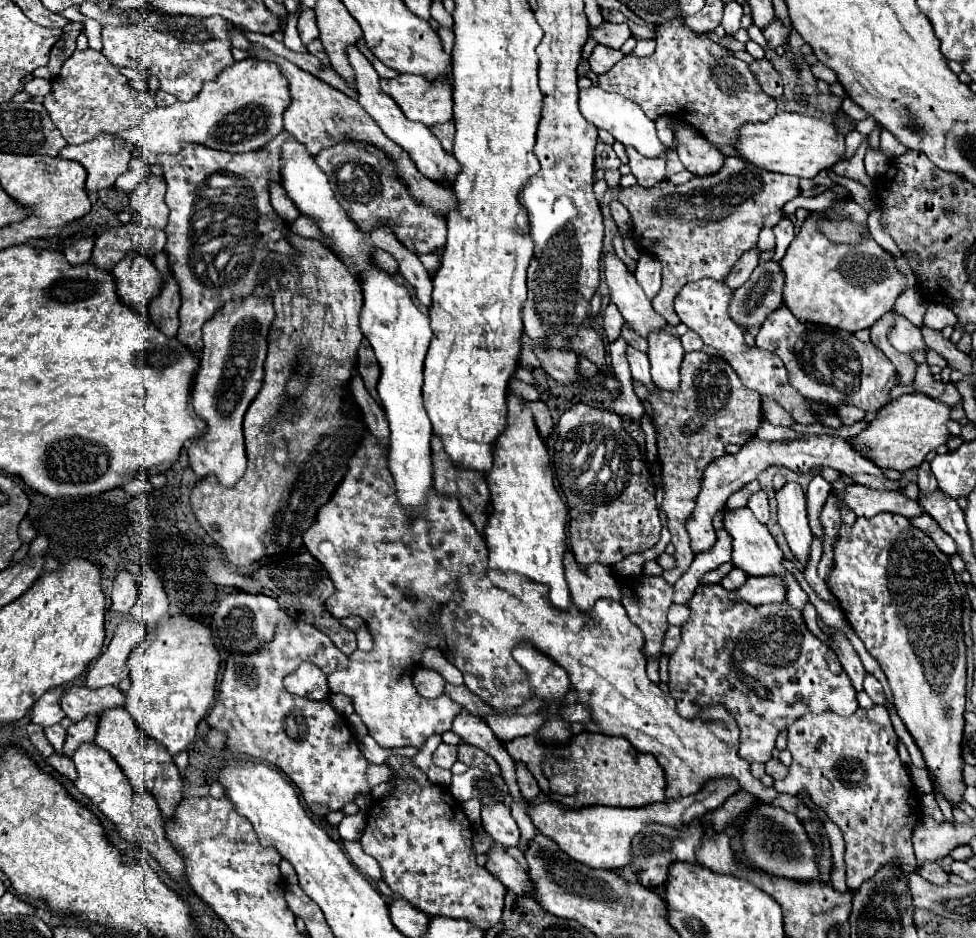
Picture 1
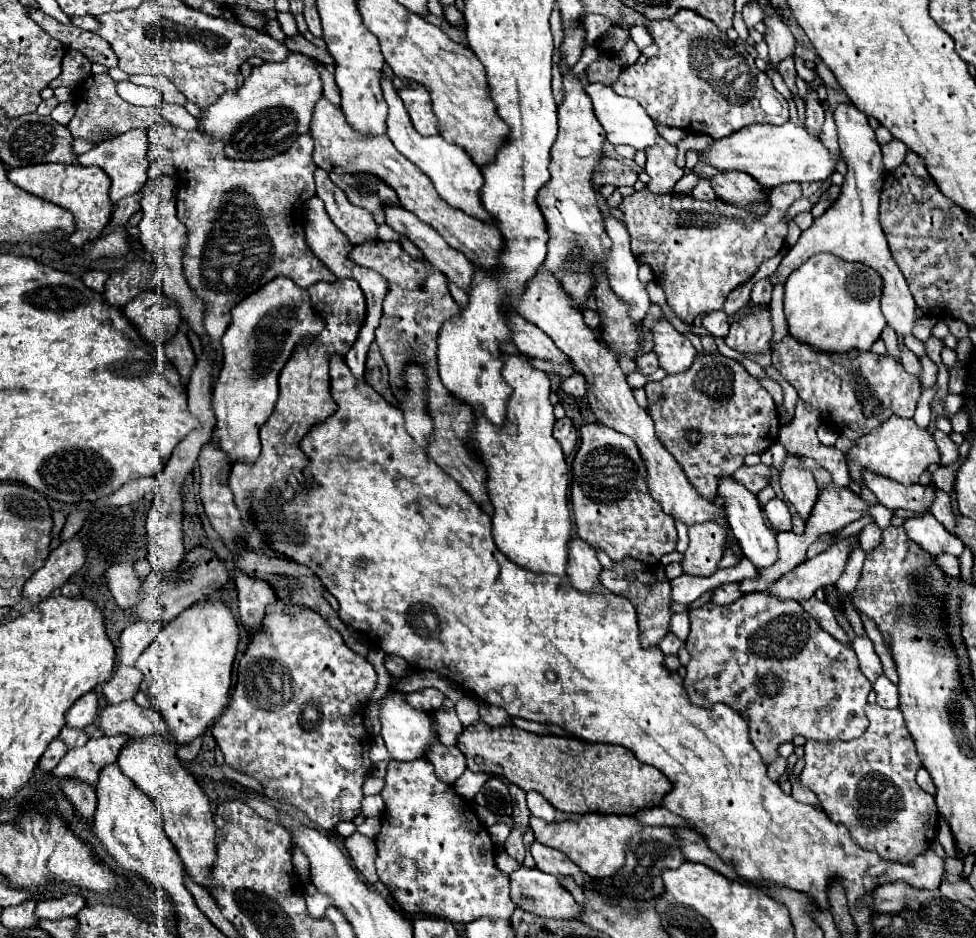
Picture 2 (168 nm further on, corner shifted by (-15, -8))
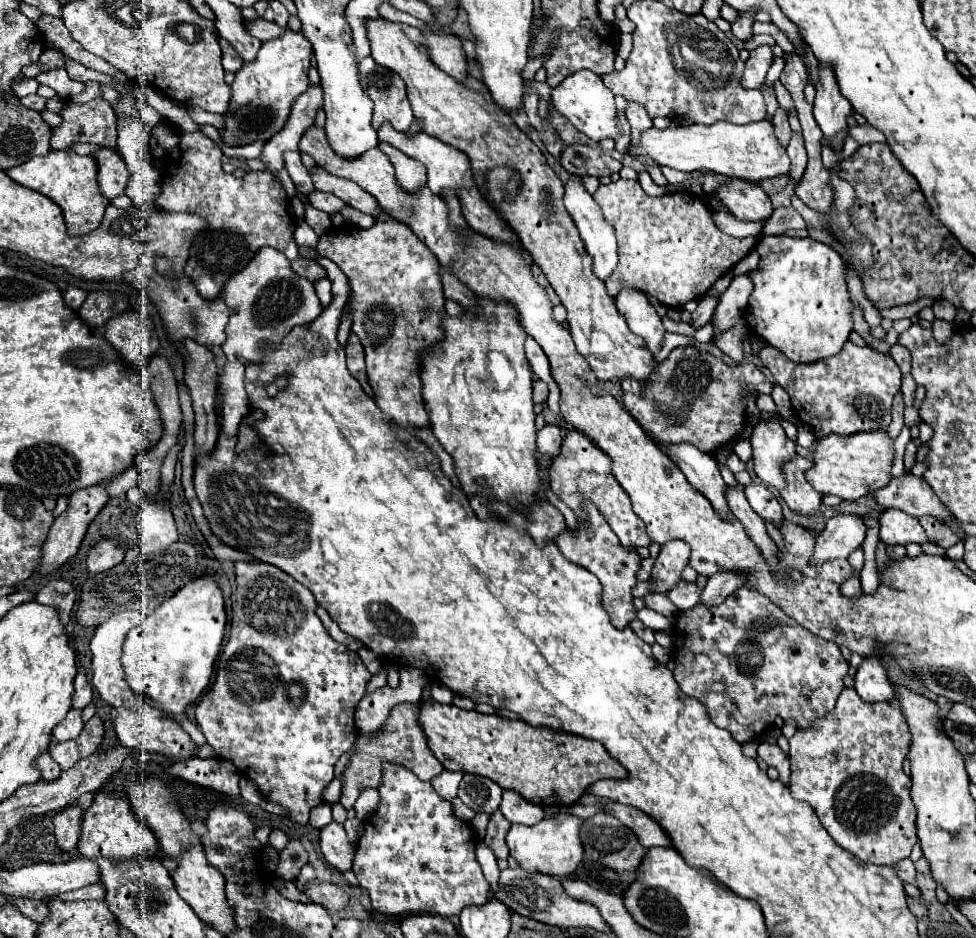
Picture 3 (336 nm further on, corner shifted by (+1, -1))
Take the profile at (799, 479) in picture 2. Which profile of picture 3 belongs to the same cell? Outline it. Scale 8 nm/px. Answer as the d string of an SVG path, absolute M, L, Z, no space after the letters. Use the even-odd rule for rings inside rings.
M758 421L750 435L750 443L756 475L766 485L782 491L788 485L782 467L796 455L796 443L786 437L778 421Z

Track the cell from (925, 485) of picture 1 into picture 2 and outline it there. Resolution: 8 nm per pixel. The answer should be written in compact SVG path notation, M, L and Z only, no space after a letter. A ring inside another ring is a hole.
M936 490L936 502L934 502L934 506L932 506L932 516L934 516L950 534L954 534L956 516L952 514L948 494L942 492L942 490Z

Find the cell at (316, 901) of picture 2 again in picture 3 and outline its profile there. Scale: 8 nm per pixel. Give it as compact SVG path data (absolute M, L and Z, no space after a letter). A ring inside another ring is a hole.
M304 865L304 867L302 867L302 871L300 871L300 875L298 875L298 879L294 881L294 883L296 883L296 889L298 889L298 891L304 891L304 885L306 885L306 883L310 883L310 881L312 881L312 877L316 877L316 873L314 873L312 865Z

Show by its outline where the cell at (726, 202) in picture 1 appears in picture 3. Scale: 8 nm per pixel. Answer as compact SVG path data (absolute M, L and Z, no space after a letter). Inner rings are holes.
M618 179L608 185L600 185L598 191L594 193L594 201L602 207L604 217L612 221L618 239L620 261L616 267L616 275L612 275L612 279L608 279L606 283L606 291L612 297L618 295L622 283L626 283L638 291L656 297L666 307L674 307L674 309L684 307L688 301L700 299L716 283L716 279L720 279L726 271L730 271L758 243L758 237L738 239L722 233L714 225L708 203L690 191L674 191L662 197L650 197L642 191L636 179Z

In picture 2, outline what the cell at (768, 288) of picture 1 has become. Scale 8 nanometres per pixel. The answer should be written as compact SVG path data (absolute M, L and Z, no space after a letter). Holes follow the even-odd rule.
M770 308L746 316L740 322L730 326L726 344L742 354L762 354L770 348L772 340L772 322L770 322Z

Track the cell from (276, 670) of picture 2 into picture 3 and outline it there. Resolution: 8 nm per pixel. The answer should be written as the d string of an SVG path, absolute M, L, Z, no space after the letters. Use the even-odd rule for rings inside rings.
M236 563L236 591L232 593L232 625L230 625L230 639L222 651L222 659L218 661L218 673L216 673L216 681L212 685L212 689L200 699L198 707L196 707L196 723L200 727L200 731L204 733L206 737L206 743L214 749L214 753L222 759L228 759L236 765L236 769L248 777L256 787L258 791L272 803L280 805L284 811L288 811L288 819L294 821L294 823L300 823L300 825L308 825L308 819L310 819L310 811L314 807L320 807L324 805L326 801L322 799L322 793L324 789L328 787L328 783L334 779L334 765L336 761L340 759L340 755L344 751L348 751L358 735L356 731L356 725L354 725L354 711L356 711L356 705L360 703L364 691L366 691L366 685L370 681L370 673L368 669L364 667L362 659L358 657L356 651L350 651L346 645L340 645L336 643L324 629L322 621L314 615L316 613L316 599L314 595L304 587L300 585L294 577L290 577L288 573L280 571L278 567L274 565L268 565L268 563Z

